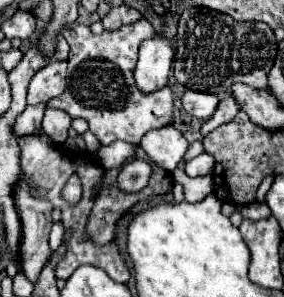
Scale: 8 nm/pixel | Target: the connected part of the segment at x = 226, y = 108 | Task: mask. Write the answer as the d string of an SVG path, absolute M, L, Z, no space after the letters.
M224 94L222 96L222 100L220 100L220 104L218 104L218 108L216 108L216 112L214 112L214 116L212 118L208 118L204 124L202 124L202 136L206 136L206 134L210 134L212 130L216 130L220 124L226 124L226 122L230 122L236 114L238 114L238 104L234 102L234 98L232 96L228 96L228 94Z

